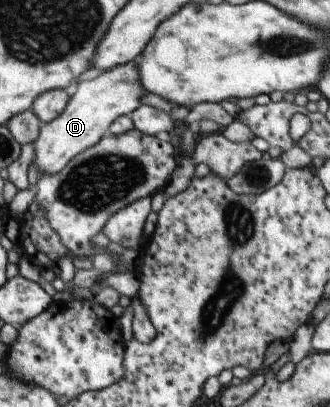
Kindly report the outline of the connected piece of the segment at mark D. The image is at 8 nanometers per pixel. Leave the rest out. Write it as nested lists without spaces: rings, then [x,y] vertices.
[[[134,61],[114,66],[88,81],[79,81],[65,108],[51,122],[43,123],[37,138],[31,143],[38,174],[58,173],[73,156],[92,147],[107,134],[107,127],[115,118],[133,112],[145,94],[148,92],[138,81],[138,68]]]

